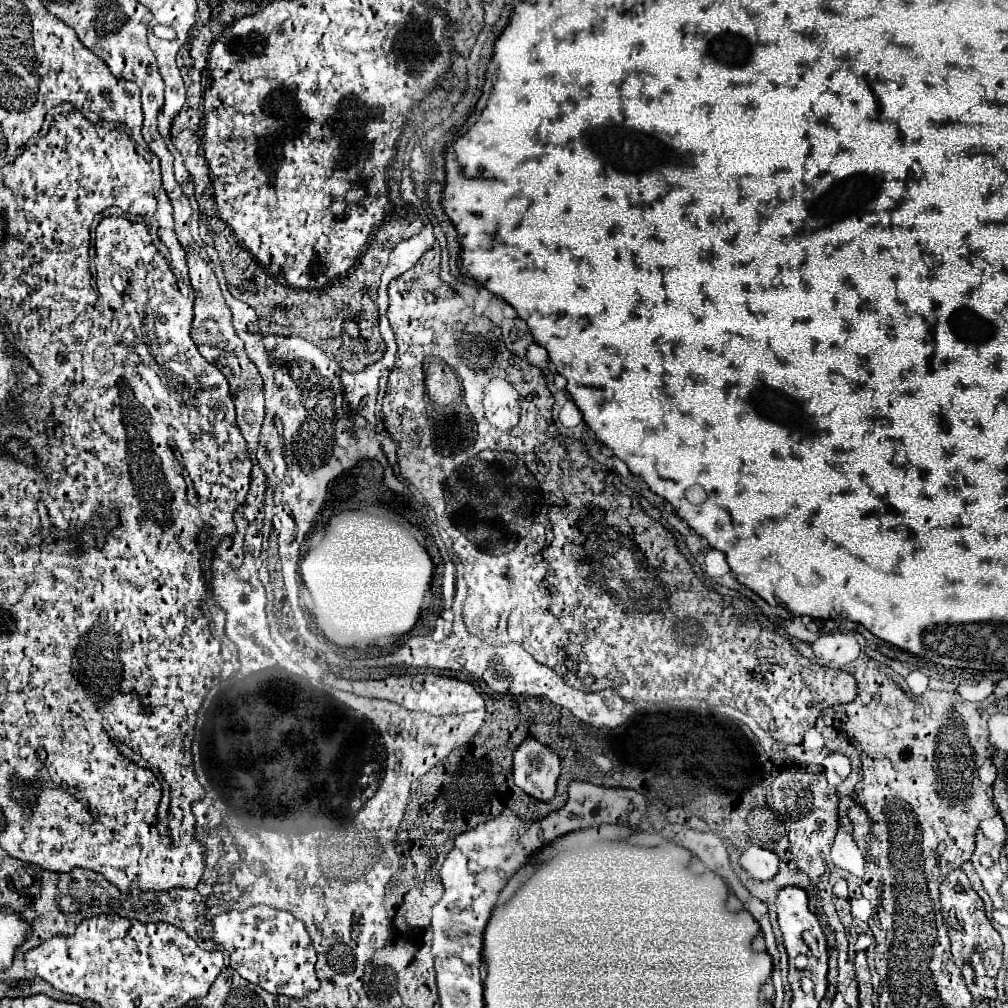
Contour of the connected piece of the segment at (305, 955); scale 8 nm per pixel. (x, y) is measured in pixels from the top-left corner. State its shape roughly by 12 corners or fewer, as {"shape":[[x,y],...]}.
{"shape":[[266,905],[212,919],[230,965],[268,993],[316,991],[300,919]]}

